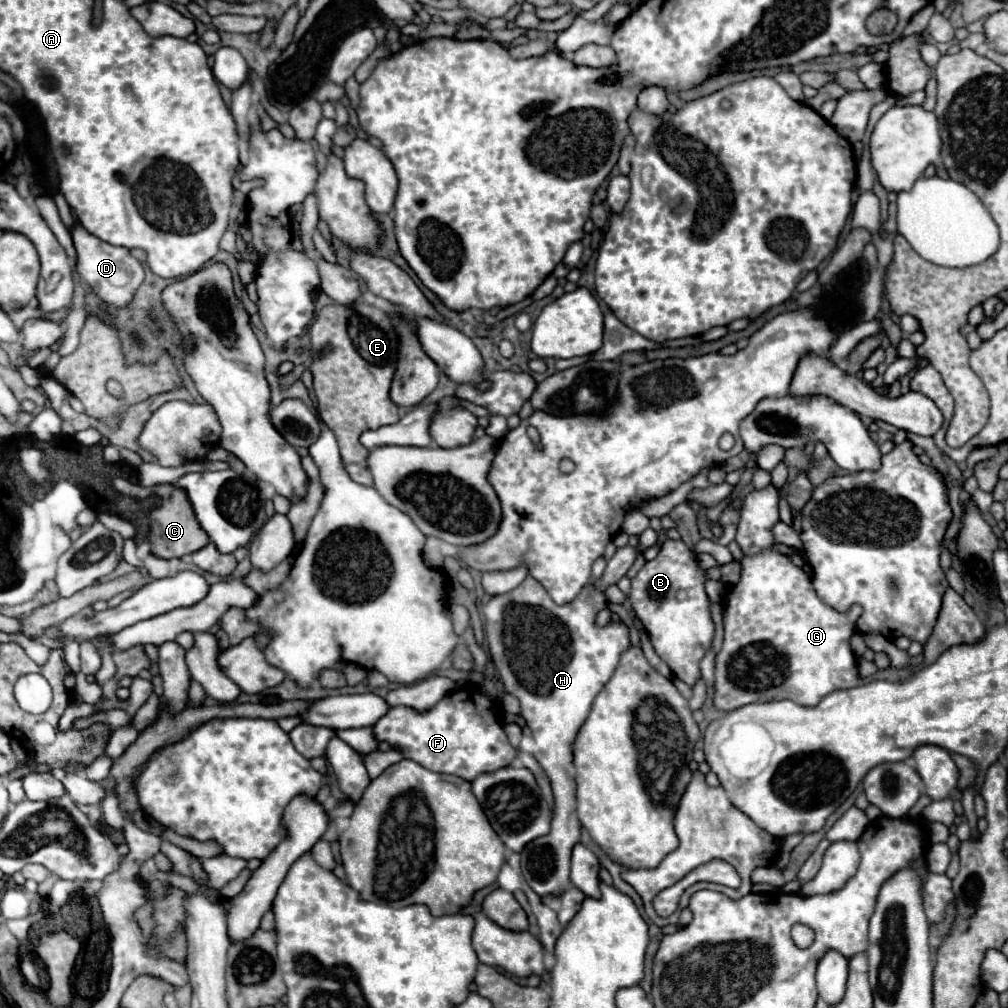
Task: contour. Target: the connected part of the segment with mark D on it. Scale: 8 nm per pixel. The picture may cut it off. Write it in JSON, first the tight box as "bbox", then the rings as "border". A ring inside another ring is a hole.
{"bbox":[71,223,145,307],"border":[[[81,223],[73,225],[71,239],[73,239],[73,247],[77,251],[75,269],[81,275],[83,283],[89,285],[107,305],[125,307],[133,299],[137,287],[145,279],[143,265],[131,255],[131,251],[127,247],[115,247],[115,245],[111,245],[99,237],[95,237],[93,233],[85,231],[85,227]]]}

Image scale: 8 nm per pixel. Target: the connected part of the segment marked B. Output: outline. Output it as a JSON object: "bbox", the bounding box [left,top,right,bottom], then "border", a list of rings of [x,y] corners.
{"bbox":[631,539,715,687],"border":[[[667,539],[659,555],[647,561],[631,579],[631,607],[649,633],[655,653],[671,667],[673,675],[689,687],[699,679],[699,661],[711,647],[715,631],[709,613],[709,597],[703,589],[705,581],[705,571],[697,565],[687,545],[673,539]]]}

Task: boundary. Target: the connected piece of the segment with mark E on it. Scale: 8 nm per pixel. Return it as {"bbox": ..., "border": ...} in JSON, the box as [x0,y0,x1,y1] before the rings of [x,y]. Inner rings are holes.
{"bbox":[309,299,401,463],"border":[[[357,299],[351,305],[323,307],[315,315],[309,337],[311,351],[319,353],[319,359],[309,365],[319,401],[319,417],[335,433],[343,463],[363,463],[367,451],[359,443],[361,431],[401,419],[401,409],[389,399],[389,387],[399,359],[397,331],[385,311]]]}

